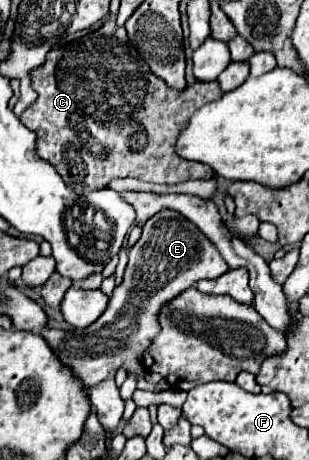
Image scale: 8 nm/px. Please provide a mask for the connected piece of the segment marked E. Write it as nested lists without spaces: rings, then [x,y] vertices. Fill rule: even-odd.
[[[160,211],[150,217],[142,229],[142,237],[130,249],[128,267],[122,285],[114,289],[106,311],[86,329],[50,329],[44,327],[38,333],[58,359],[72,371],[72,375],[84,385],[94,387],[104,379],[112,379],[118,367],[138,373],[138,389],[162,392],[170,389],[165,379],[153,385],[144,379],[144,367],[140,367],[140,355],[144,347],[156,337],[160,325],[156,325],[156,311],[180,295],[180,291],[196,285],[200,279],[216,279],[230,267],[224,263],[220,251],[206,239],[206,235],[176,211]]]

